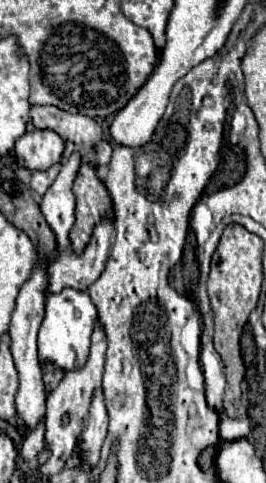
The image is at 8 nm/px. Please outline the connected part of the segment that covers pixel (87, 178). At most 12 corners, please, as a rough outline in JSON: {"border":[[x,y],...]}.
{"border":[[86,159],[74,181],[74,253],[112,209],[110,193]]}

